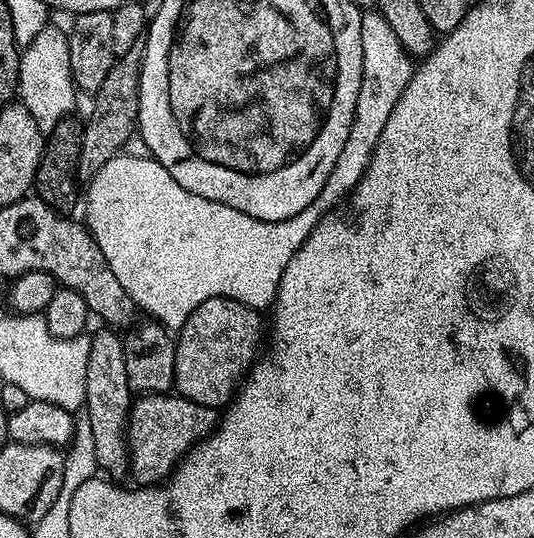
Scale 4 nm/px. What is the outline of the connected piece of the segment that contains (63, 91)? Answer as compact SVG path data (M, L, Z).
M55 25L44 27L43 31L38 33L31 44L23 48L19 61L19 81L17 83L17 98L26 109L29 109L30 115L38 125L40 131L45 133L52 131L58 121L71 116L76 105L76 95L78 89L73 81L73 74L70 73L70 51L67 32L58 29Z

